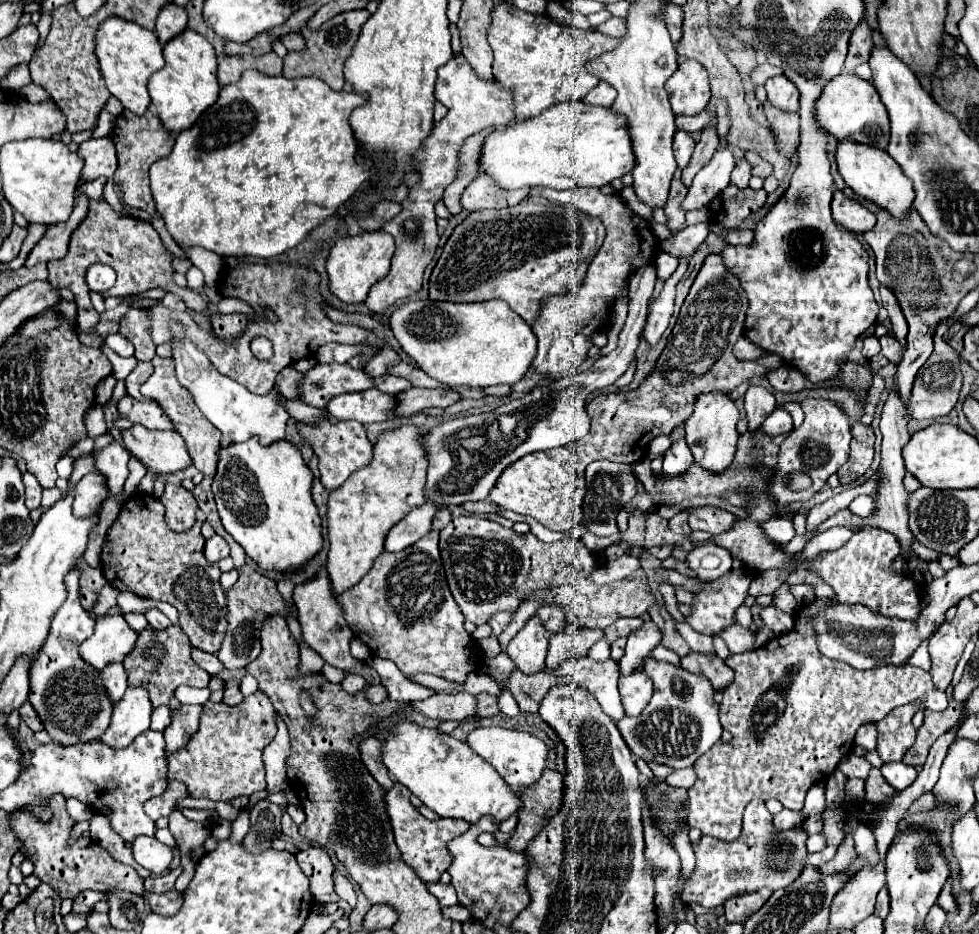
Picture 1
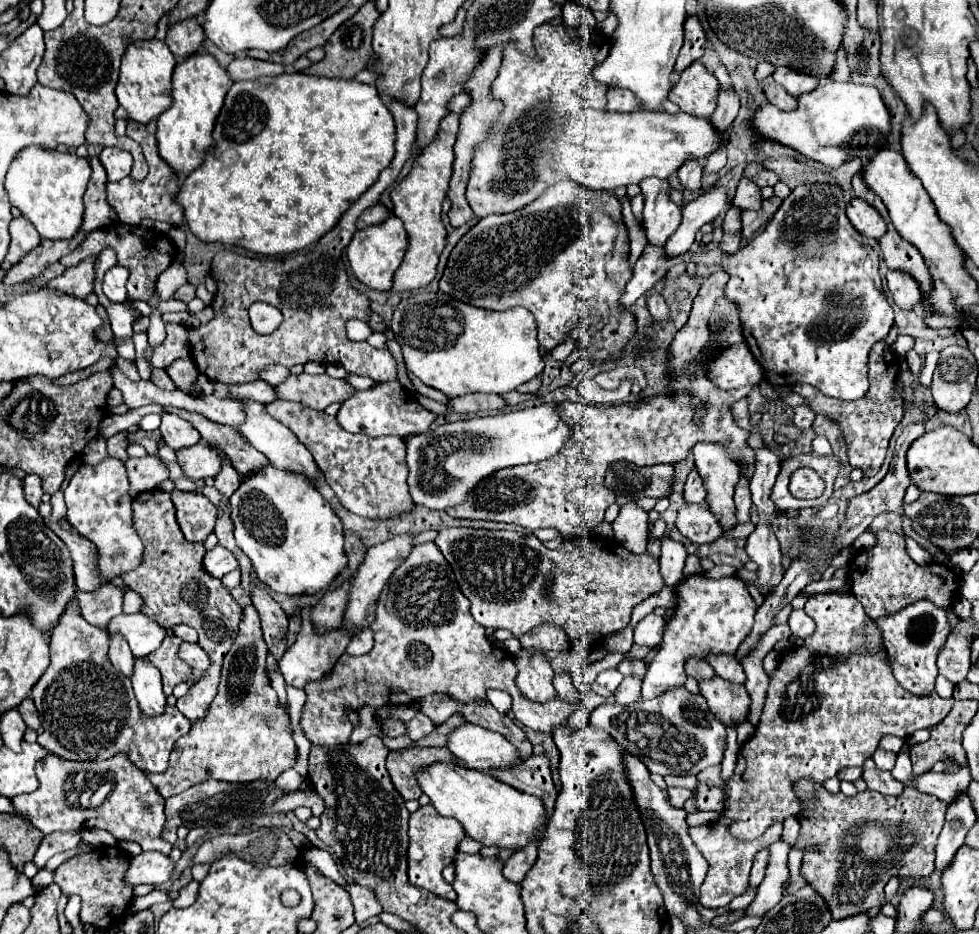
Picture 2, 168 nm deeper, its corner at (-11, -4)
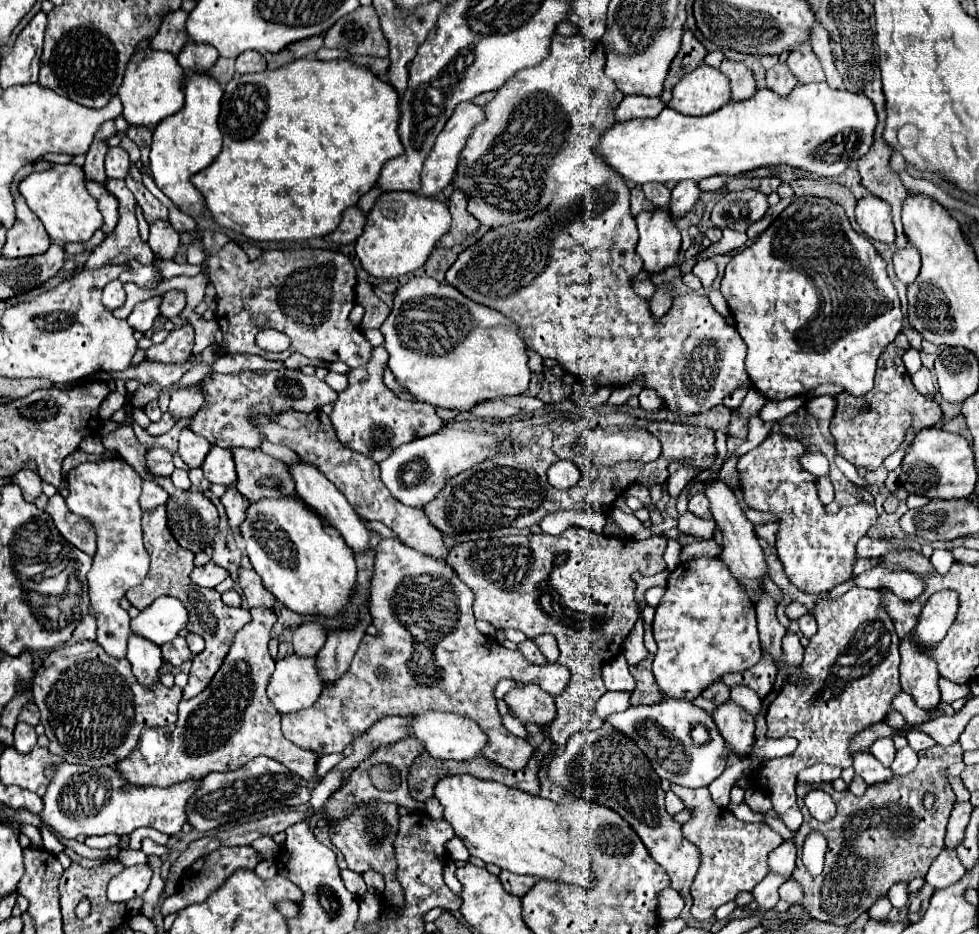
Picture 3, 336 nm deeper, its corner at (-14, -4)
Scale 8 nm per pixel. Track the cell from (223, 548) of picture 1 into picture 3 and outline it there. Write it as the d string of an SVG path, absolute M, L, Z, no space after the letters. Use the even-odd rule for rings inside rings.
M207 562L205 566L195 566L191 572L191 580L199 586L207 586L207 588L215 588L217 584L221 584L225 578L229 576L229 572L225 568L219 568L215 562Z

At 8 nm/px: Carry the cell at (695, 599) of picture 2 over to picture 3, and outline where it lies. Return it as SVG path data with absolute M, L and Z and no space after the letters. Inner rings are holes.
M721 558L681 562L669 574L667 592L655 610L653 636L659 648L653 658L655 682L669 698L693 700L723 674L747 670L761 658L755 604Z

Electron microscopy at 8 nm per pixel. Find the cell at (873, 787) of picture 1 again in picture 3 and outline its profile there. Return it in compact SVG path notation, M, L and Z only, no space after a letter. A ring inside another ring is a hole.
M855 754L855 762L853 762L855 774L859 774L869 786L871 784L881 784L891 780L893 772L891 768L885 768L875 756L871 754Z

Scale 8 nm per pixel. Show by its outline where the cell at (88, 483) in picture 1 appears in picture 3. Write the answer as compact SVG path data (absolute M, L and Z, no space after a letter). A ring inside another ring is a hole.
M123 458L85 462L69 472L67 506L71 512L93 524L97 534L97 554L93 556L93 566L87 576L89 598L99 624L97 642L111 658L127 656L127 636L131 634L129 614L119 606L119 600L147 576L151 562L143 546L143 510L139 506L141 486L143 480Z

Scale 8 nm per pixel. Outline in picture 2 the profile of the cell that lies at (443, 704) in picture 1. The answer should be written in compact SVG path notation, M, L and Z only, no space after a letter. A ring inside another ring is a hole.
M418 712L410 722L406 722L406 736L410 740L420 740L432 730L432 726L434 726L434 722L426 714Z

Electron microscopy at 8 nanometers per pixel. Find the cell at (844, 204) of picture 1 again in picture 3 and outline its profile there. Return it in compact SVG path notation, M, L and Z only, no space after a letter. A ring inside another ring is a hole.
M865 196L857 200L855 220L859 228L871 238L885 244L895 242L895 230L891 222L891 206L875 196Z

